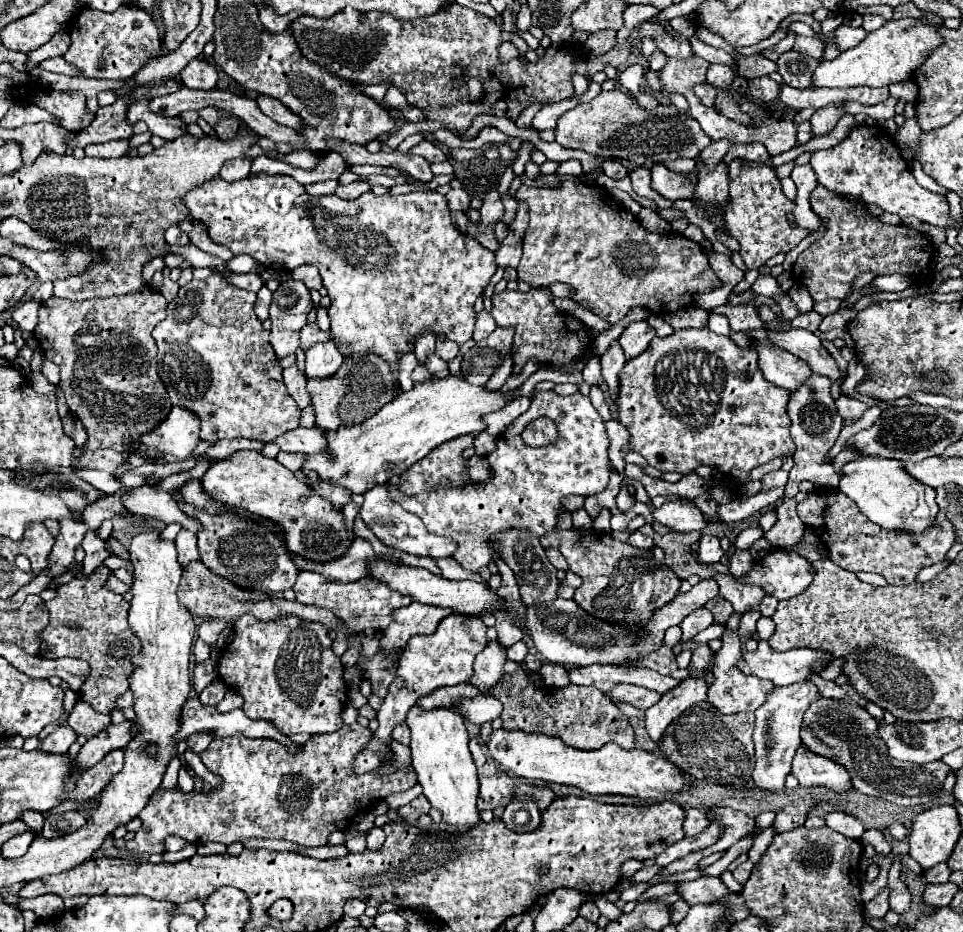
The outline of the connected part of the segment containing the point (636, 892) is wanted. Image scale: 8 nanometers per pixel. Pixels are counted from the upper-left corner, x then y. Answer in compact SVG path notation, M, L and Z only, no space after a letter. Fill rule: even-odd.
M646 882L624 888L624 890L620 892L620 898L616 900L616 906L624 908L624 904L626 904L626 902L636 902L636 898L638 898L642 892L646 892L646 890L648 890L648 884L646 884Z

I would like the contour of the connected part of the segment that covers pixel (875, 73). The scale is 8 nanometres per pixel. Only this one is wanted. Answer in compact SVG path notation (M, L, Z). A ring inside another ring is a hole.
M916 18L890 20L882 28L870 32L858 46L844 50L836 60L822 60L814 72L814 88L850 88L850 86L890 86L914 76L918 66L926 62L930 52L938 48L942 36L936 26Z

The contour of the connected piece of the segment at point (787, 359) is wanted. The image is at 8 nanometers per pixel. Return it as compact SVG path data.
M750 330L750 338L758 342L754 348L758 352L758 368L762 370L764 378L772 384L786 388L788 392L794 392L812 372L806 366L806 362L794 358L790 352L774 346L770 340L766 340L766 330Z

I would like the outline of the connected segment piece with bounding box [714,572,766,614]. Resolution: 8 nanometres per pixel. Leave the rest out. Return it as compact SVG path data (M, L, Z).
M730 572L726 574L716 574L714 580L720 586L720 596L726 598L732 608L740 614L744 614L748 608L760 604L766 592L762 592L760 586L750 586L750 584L740 584Z

